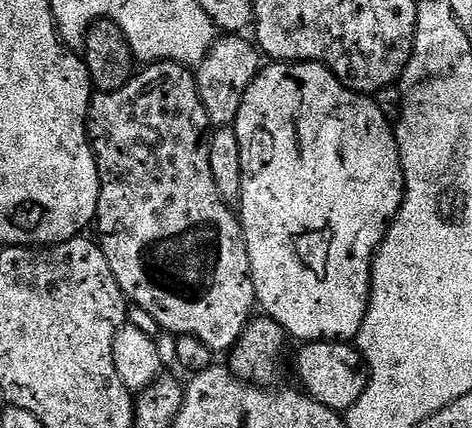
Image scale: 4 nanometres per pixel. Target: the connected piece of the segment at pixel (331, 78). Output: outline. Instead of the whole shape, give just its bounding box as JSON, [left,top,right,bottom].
[234,61,404,345]

